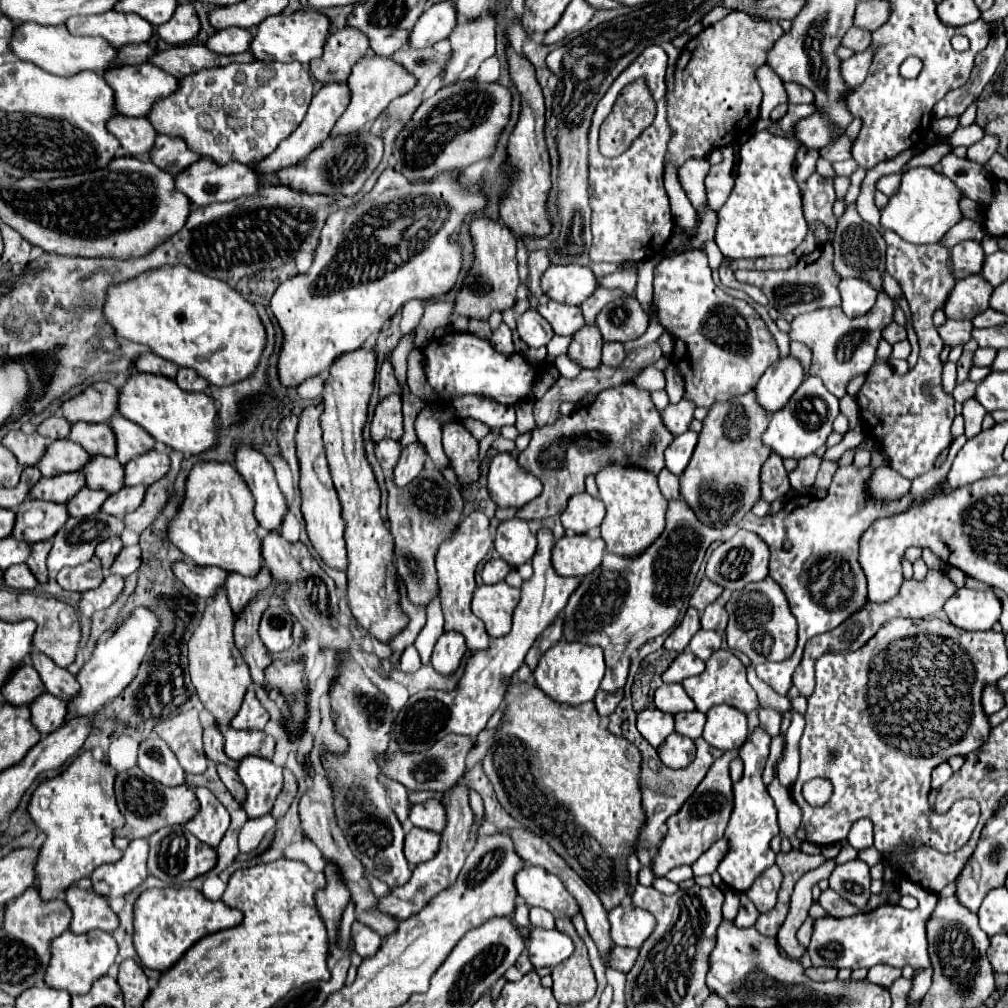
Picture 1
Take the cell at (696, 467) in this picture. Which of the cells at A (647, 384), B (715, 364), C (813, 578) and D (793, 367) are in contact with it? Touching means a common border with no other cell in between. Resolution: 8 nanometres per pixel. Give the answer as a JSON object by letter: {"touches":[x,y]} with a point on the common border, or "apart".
{"A":"apart","B":{"touches":[729,400]},"C":{"touches":[742,518]},"D":{"touches":[759,405]}}

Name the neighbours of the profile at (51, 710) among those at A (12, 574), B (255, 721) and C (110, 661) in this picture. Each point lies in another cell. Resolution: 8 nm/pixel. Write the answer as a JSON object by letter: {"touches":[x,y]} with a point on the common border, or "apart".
{"A":"apart","B":"apart","C":{"touches":[67,711]}}

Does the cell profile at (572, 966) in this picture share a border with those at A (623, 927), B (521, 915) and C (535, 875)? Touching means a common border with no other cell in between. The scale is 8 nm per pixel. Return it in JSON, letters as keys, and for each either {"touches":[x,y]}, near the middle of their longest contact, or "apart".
{"A":"apart","B":"apart","C":{"touches":[563,915]}}

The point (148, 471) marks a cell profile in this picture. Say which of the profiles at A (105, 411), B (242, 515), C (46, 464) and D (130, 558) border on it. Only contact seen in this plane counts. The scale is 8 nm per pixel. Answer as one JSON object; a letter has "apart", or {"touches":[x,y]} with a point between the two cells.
{"A":"apart","B":"apart","C":"apart","D":"apart"}

